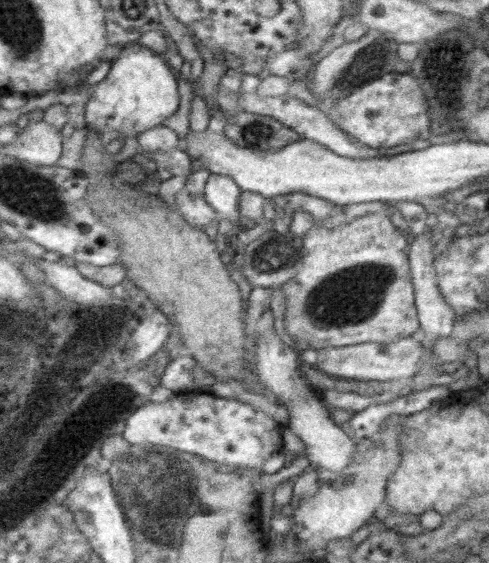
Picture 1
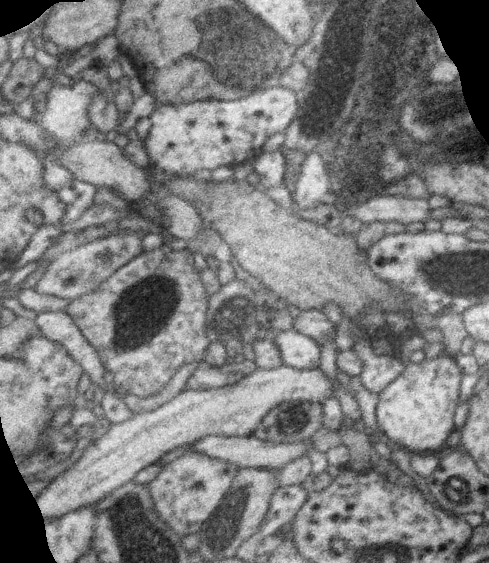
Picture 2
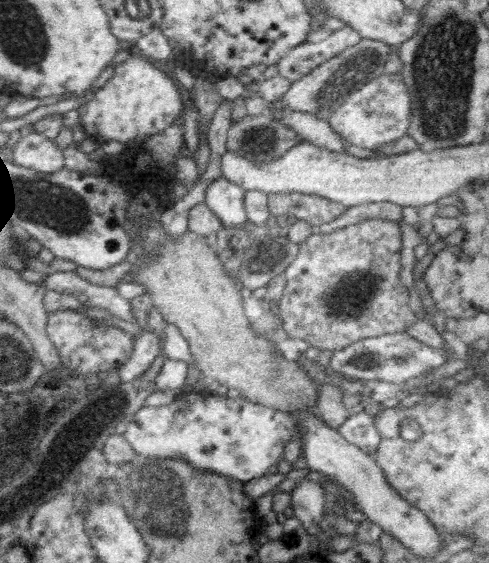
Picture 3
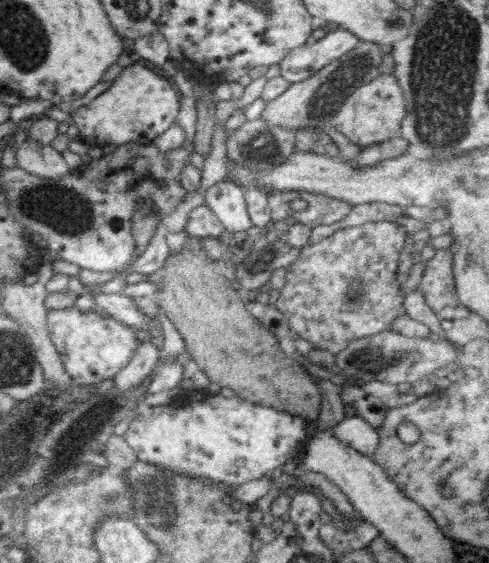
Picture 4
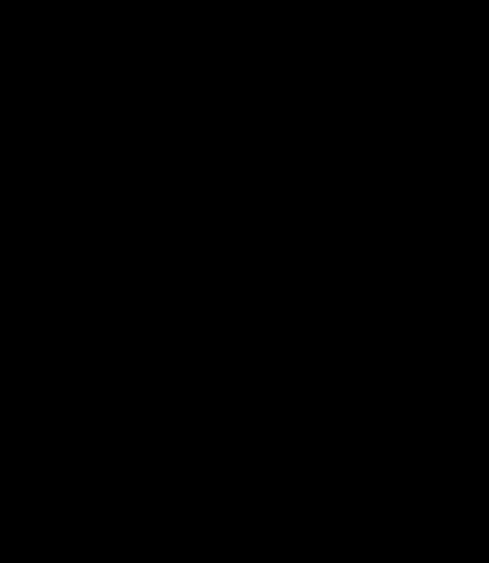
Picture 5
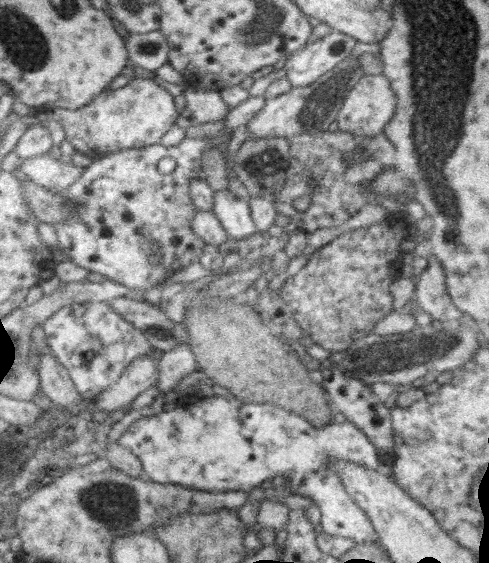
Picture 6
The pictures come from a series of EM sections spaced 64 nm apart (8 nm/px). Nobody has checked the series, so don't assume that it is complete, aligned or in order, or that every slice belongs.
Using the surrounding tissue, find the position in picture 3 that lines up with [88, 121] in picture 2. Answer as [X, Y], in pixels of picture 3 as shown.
[323, 491]

